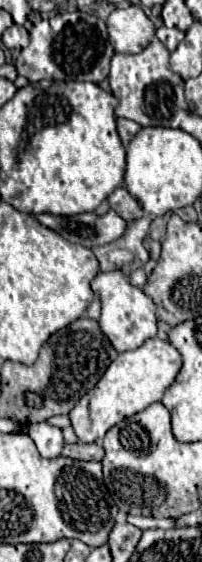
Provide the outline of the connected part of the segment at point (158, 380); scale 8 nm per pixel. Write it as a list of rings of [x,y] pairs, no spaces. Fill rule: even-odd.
[[[159,337],[147,339],[139,349],[119,353],[119,357],[107,367],[97,385],[81,397],[81,401],[69,413],[71,425],[81,443],[93,443],[101,439],[115,423],[131,417],[151,403],[161,401],[165,389],[173,385],[177,373],[181,369],[181,353]]]

